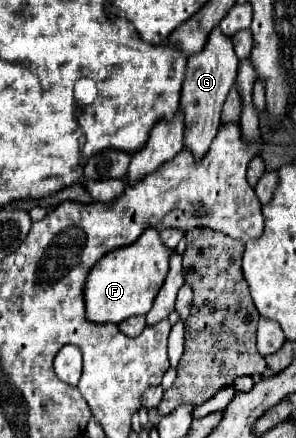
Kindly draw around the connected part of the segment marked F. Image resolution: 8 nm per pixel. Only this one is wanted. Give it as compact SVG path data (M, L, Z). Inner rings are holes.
M148 226L142 236L120 250L108 252L96 266L94 272L90 272L86 280L86 314L92 322L114 322L120 324L122 320L136 316L136 314L148 314L152 308L152 302L164 284L168 276L168 262L174 252L183 254L186 249L184 238L176 248L164 246L160 232Z

